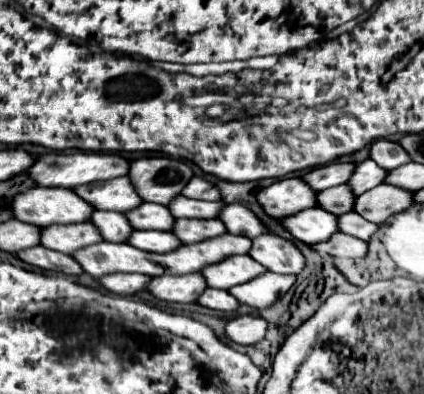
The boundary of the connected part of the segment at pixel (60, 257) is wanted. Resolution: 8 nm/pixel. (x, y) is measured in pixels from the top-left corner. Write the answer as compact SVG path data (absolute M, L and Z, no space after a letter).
M36 245L36 247L30 247L30 249L18 251L16 257L22 259L24 263L34 265L34 267L40 267L44 271L60 271L64 275L82 275L80 265L70 255L64 255L64 253L46 249L42 245Z

